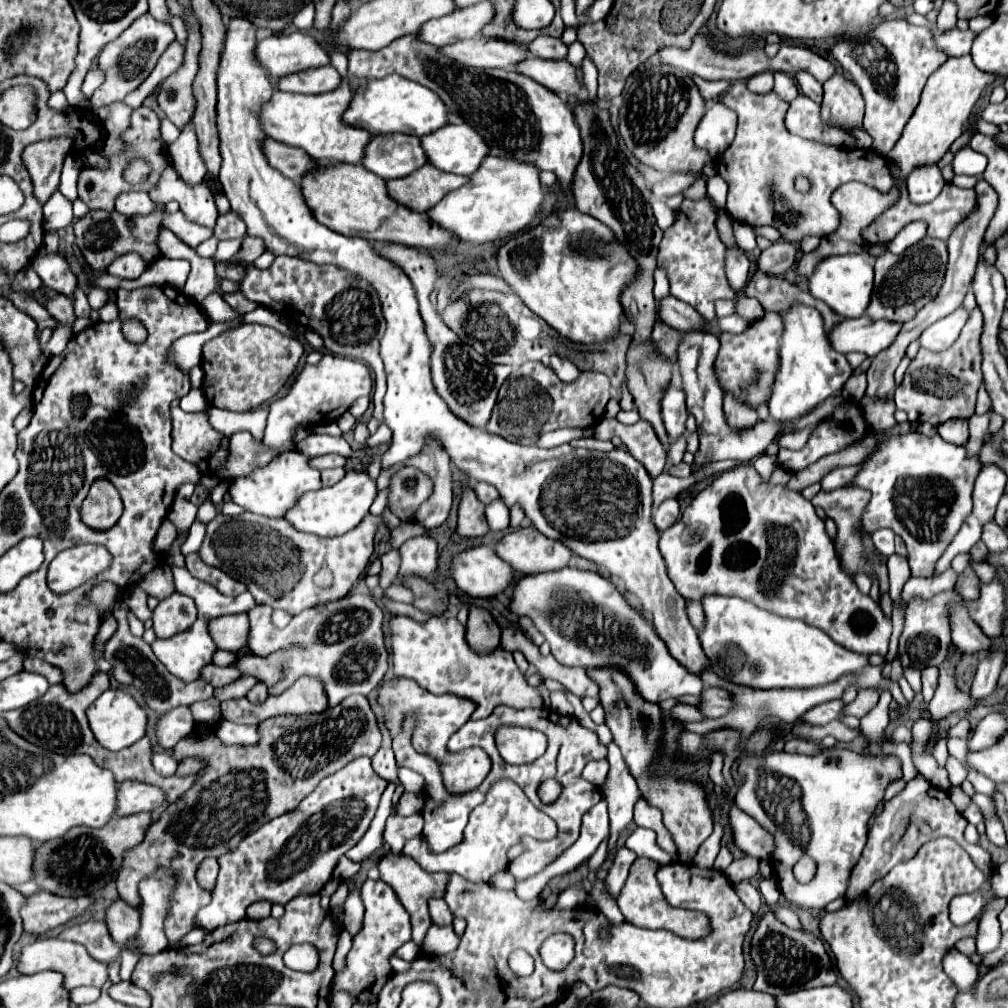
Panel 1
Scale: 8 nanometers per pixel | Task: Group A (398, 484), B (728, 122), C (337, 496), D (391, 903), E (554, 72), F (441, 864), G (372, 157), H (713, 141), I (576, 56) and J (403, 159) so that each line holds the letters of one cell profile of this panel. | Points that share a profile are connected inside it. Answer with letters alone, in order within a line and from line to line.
A
B H
C
D
E
F
G J
I

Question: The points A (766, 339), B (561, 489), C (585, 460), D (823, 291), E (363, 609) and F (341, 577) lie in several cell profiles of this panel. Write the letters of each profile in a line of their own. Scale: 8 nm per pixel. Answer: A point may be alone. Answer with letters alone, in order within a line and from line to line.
A
B C
D
E
F

